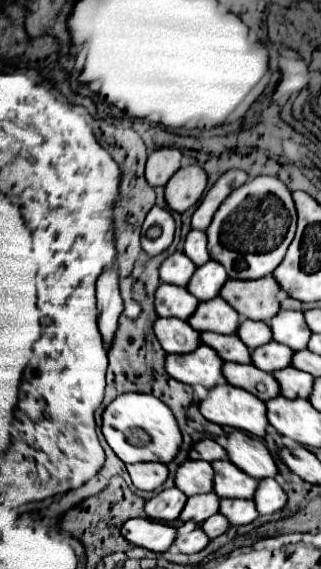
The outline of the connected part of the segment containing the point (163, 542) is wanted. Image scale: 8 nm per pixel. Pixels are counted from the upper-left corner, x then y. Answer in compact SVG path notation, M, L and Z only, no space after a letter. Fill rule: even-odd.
M129 519L123 525L123 537L137 547L163 553L171 547L177 535L177 529L151 519Z

